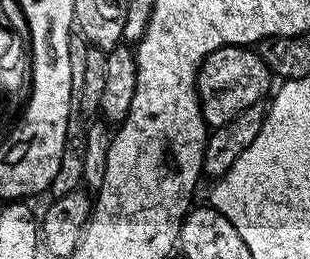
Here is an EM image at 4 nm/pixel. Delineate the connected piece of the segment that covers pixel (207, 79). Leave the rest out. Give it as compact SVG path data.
M227 45L214 51L202 63L196 76L196 93L200 96L204 124L217 129L230 123L230 119L234 119L242 111L246 111L246 107L261 104L273 88L272 81L274 82L274 74L262 63L255 48Z

